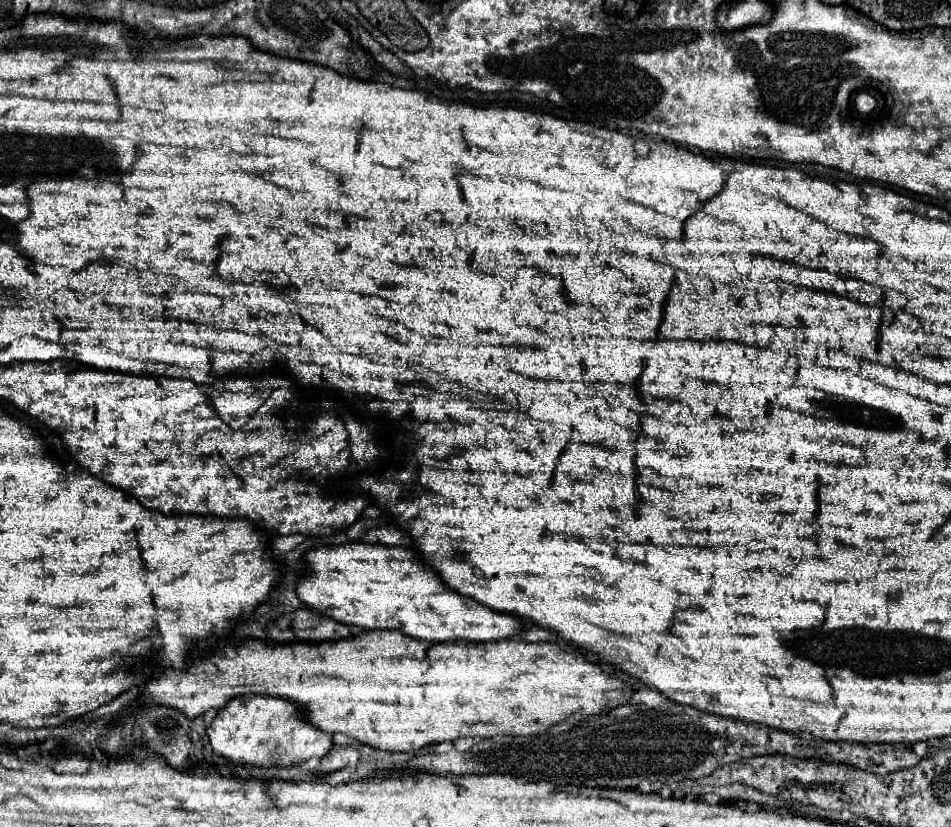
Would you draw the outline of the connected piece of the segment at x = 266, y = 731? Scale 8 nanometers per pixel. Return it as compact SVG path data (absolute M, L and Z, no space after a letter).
M242 695L230 699L218 711L212 725L206 729L214 753L232 763L256 767L292 767L302 765L312 757L324 757L332 747L332 737L300 719L298 707L286 699L266 695Z

